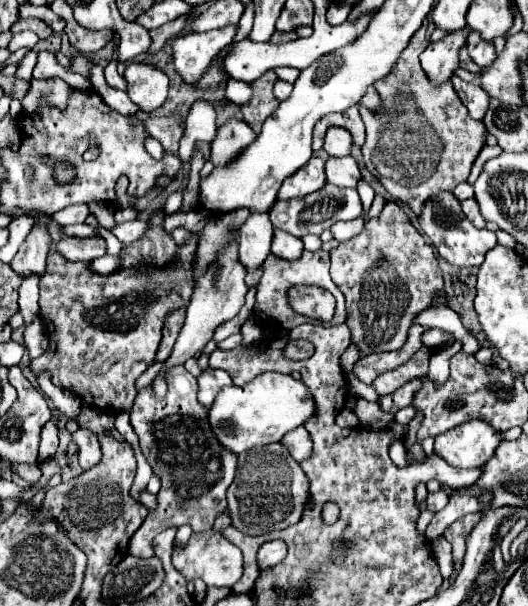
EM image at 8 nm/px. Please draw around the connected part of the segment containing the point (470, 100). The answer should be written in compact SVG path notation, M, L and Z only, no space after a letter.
M452 77L452 85L454 85L458 97L462 99L462 103L464 103L464 95L466 95L466 109L470 111L470 117L482 121L482 117L486 115L488 105L490 105L490 95L478 83L466 83L460 77Z

